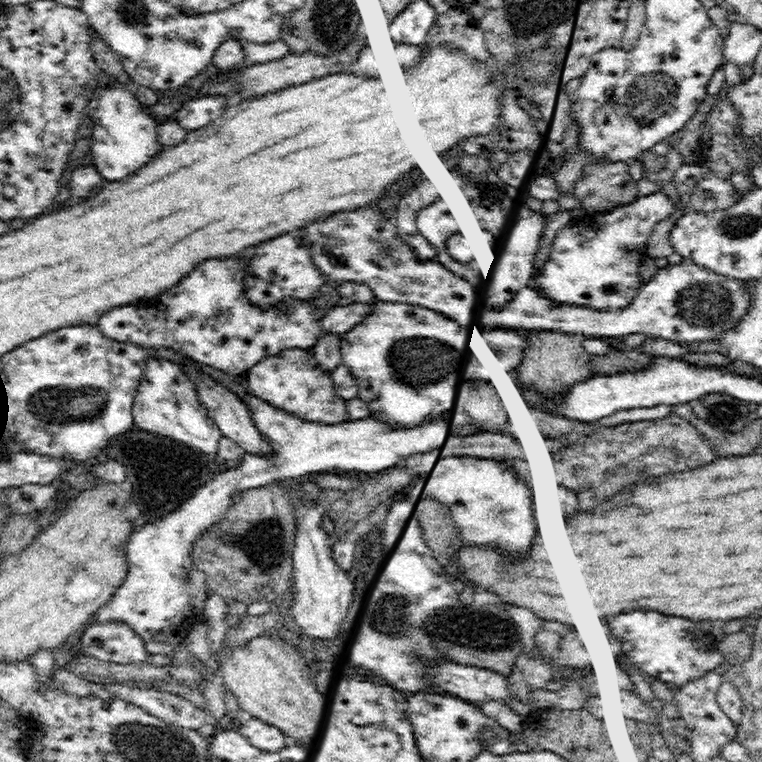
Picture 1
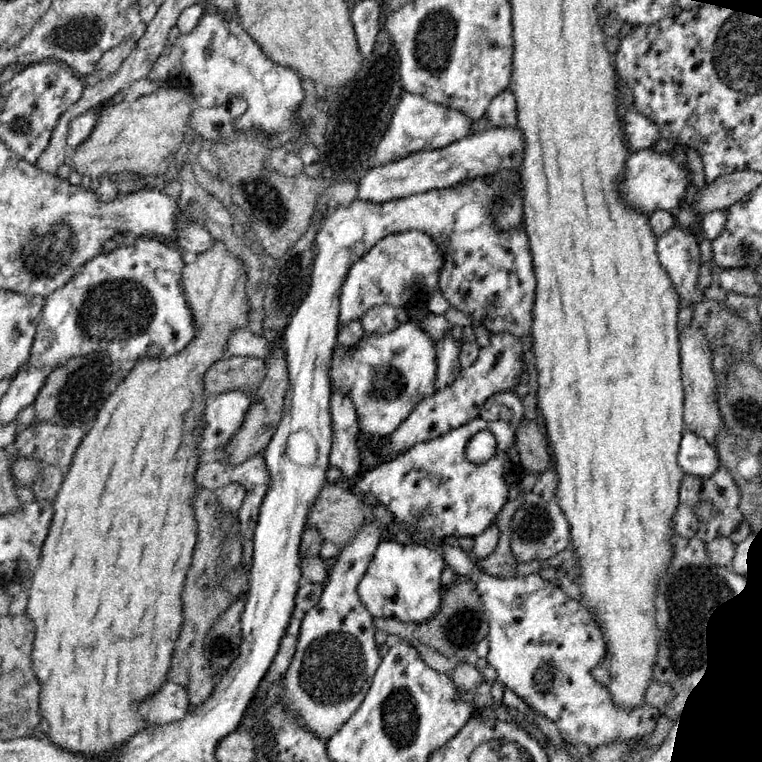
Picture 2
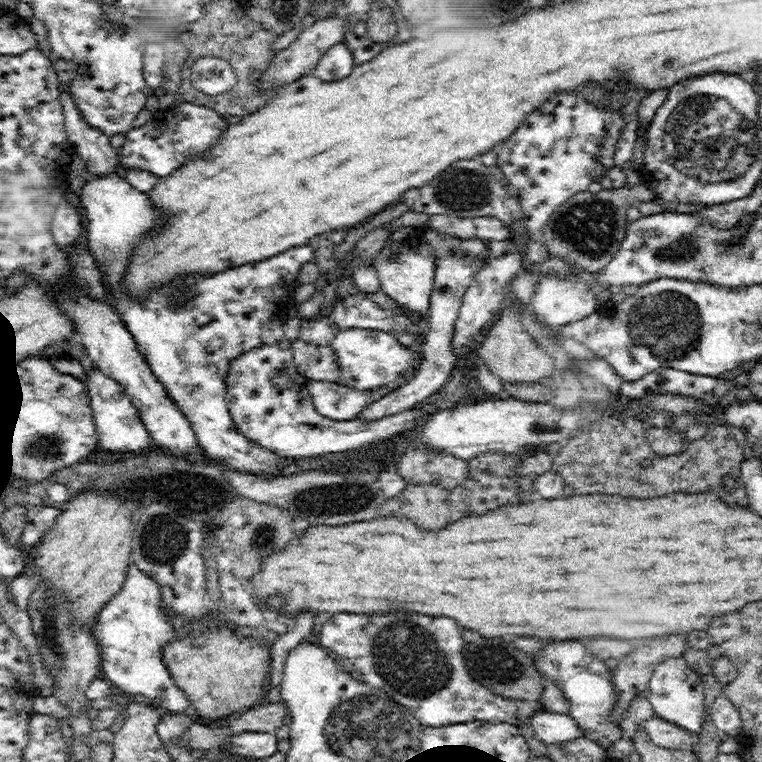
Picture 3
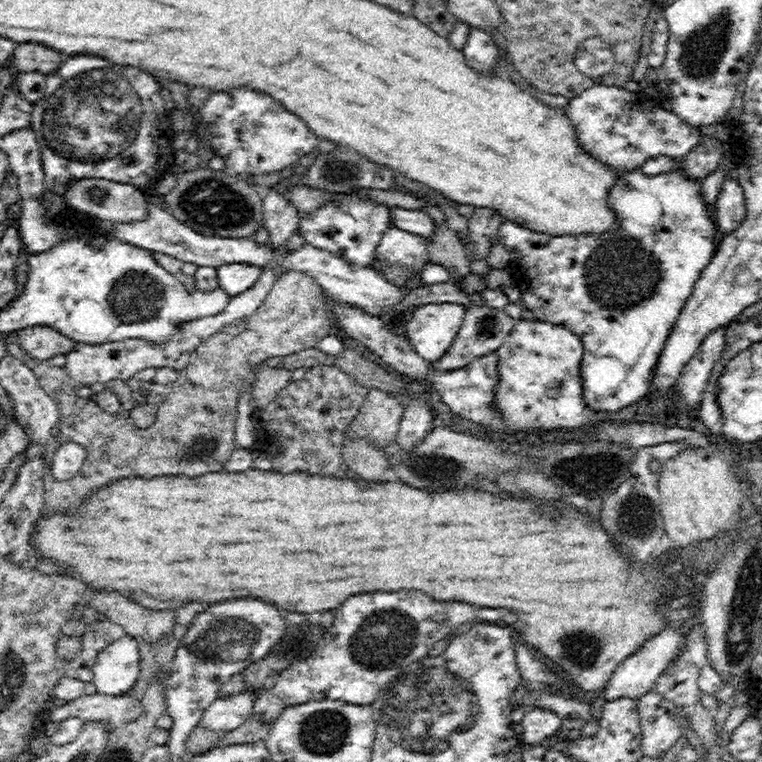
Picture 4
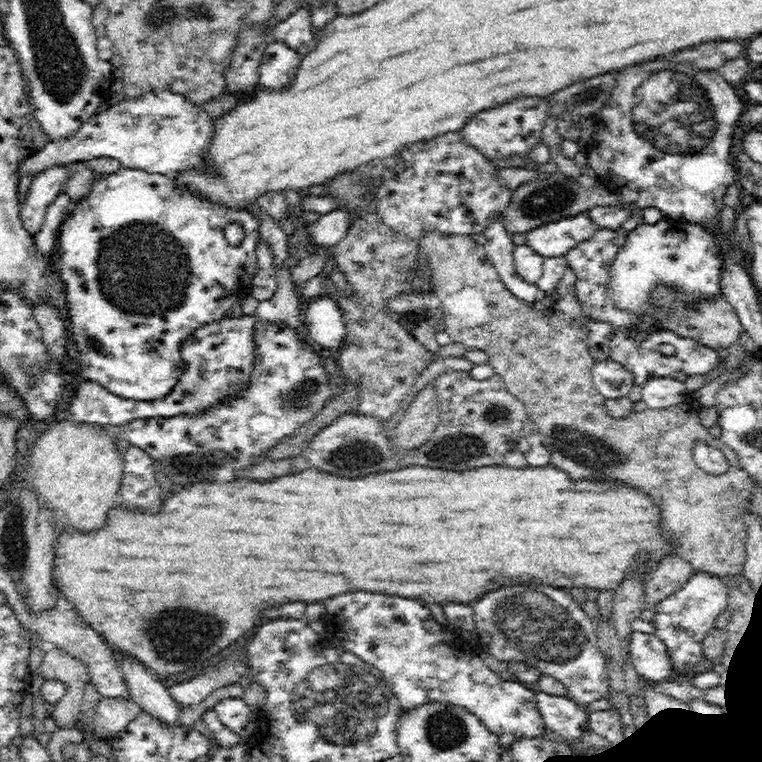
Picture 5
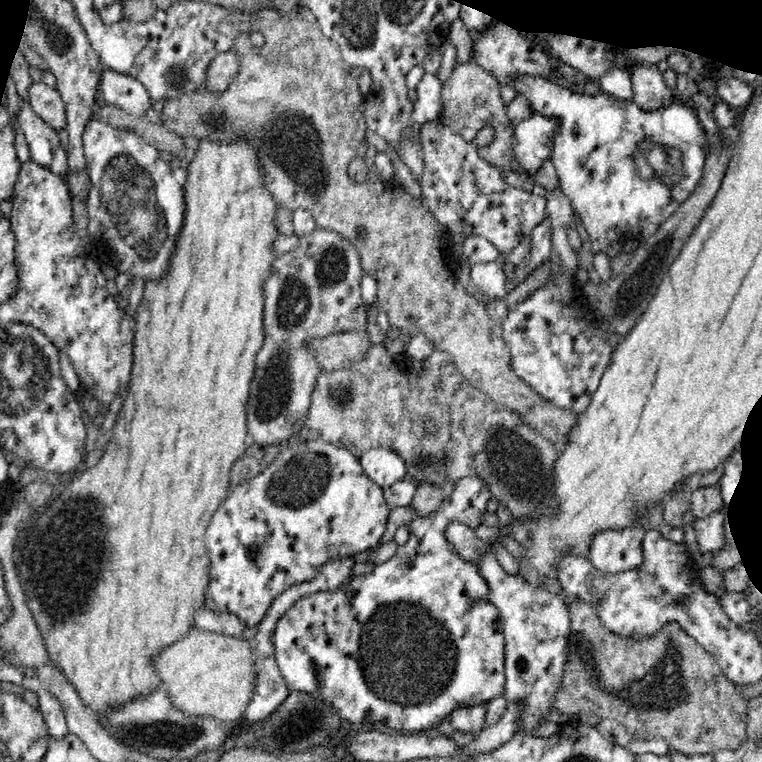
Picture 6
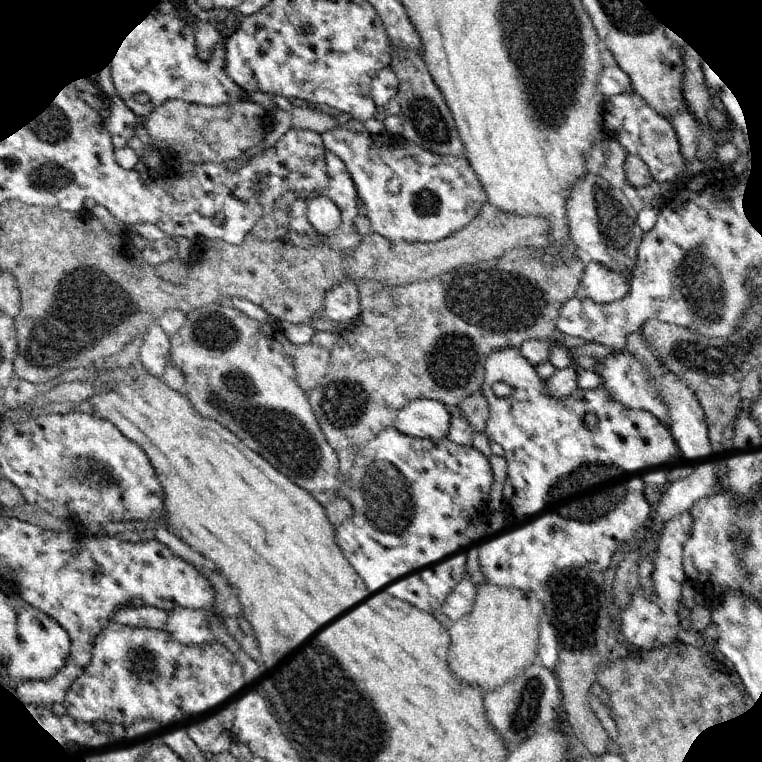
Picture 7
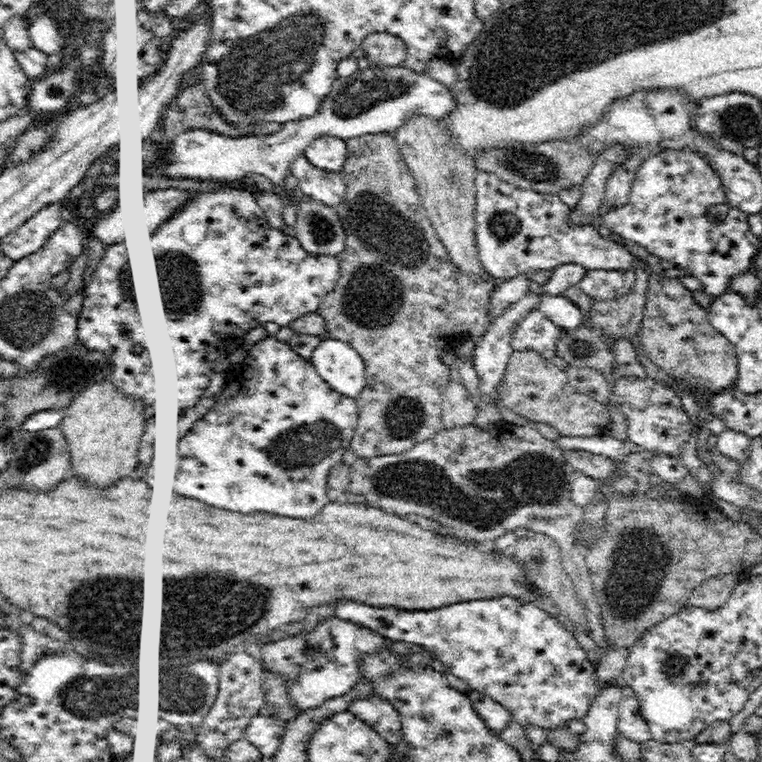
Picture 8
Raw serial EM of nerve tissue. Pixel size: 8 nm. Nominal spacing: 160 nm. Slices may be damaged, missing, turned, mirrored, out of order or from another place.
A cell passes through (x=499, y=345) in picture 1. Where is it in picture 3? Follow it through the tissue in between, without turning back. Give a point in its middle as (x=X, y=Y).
(x=270, y=403)

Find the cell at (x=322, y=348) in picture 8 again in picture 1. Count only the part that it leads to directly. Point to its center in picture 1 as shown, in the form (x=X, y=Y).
(x=415, y=367)

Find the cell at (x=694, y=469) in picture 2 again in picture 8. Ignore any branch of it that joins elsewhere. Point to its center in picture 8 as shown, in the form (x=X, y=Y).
(x=328, y=154)

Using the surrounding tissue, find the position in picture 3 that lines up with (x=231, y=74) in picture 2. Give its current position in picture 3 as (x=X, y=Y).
(x=145, y=628)

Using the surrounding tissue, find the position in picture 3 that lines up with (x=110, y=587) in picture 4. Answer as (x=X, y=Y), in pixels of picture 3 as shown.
(x=686, y=613)

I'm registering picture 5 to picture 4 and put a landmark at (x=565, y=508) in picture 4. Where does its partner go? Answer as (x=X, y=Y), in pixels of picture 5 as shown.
(x=206, y=506)

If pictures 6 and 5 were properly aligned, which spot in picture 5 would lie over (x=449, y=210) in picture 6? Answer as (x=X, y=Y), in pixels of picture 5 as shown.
(x=584, y=311)

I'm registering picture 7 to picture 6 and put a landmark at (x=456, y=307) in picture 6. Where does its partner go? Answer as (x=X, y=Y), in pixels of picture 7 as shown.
(x=332, y=259)

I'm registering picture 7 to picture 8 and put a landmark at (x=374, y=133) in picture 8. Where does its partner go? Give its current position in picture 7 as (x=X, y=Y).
(x=582, y=246)

